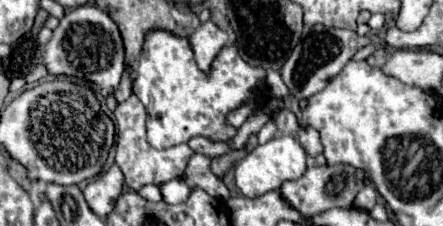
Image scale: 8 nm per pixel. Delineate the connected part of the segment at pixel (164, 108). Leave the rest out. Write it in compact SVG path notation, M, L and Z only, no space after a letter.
M156 30L146 36L142 56L136 68L134 94L146 106L148 114L148 142L162 150L176 144L184 144L194 136L204 136L214 142L230 140L236 128L226 124L226 114L248 100L248 96L262 88L264 68L246 64L236 46L226 46L212 64L212 72L204 74L196 66L192 48L186 38L172 36L170 32Z

